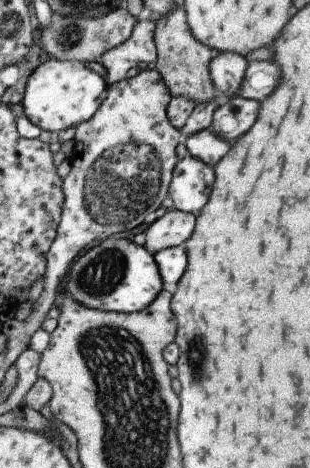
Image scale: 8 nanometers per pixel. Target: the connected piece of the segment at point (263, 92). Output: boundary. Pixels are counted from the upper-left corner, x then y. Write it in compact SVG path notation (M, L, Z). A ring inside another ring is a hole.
M250 61L238 96L264 101L278 87L278 79L280 79L280 69L274 63Z

